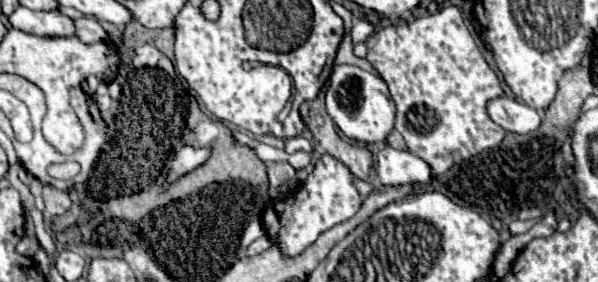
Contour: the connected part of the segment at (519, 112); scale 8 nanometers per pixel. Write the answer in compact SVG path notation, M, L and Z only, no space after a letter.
M498 96L490 100L486 104L486 112L506 132L528 134L540 126L540 114L534 108L516 102L514 98L508 96Z

